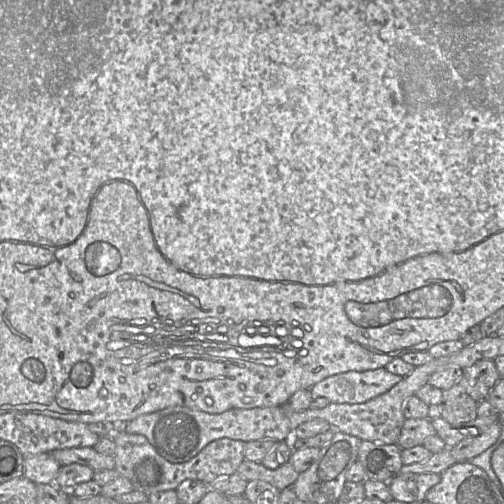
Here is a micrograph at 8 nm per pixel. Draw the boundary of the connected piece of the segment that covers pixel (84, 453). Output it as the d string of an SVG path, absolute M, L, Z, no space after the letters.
M78 447L54 450L53 457L61 466L78 463L90 467L94 471L115 468L114 456L97 452L93 447Z

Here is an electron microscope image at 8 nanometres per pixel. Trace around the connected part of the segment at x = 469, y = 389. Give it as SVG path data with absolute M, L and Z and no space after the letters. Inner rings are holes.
M480 360L473 365L463 368L463 376L459 384L475 401L486 399L501 378L493 360Z

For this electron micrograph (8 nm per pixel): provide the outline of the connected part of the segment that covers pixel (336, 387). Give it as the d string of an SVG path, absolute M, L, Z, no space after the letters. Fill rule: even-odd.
M384 367L367 371L348 371L324 378L310 388L312 400L325 397L330 403L363 403L399 383L403 377Z

